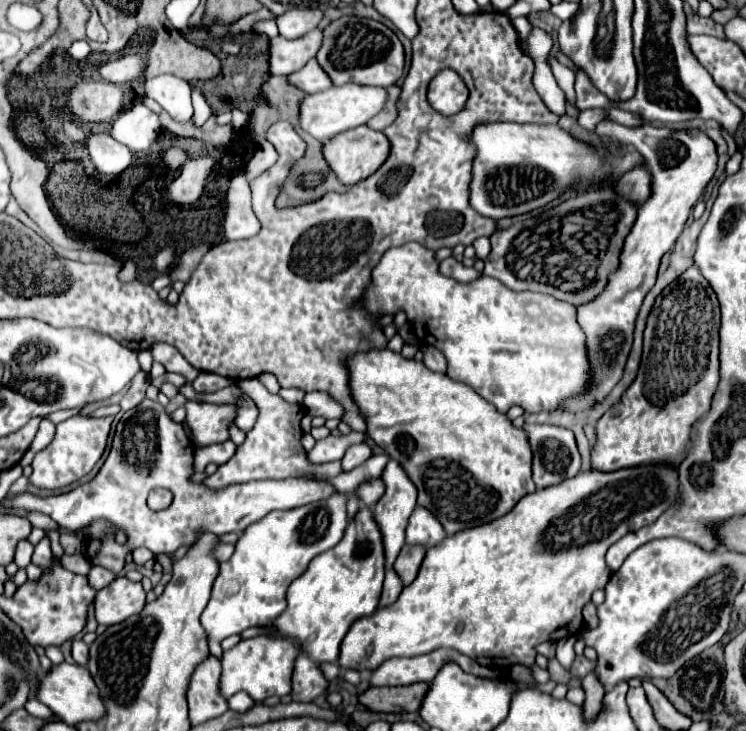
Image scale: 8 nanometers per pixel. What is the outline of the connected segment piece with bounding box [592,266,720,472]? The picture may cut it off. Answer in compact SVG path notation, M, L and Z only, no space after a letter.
M696 266L656 298L644 330L644 354L636 382L596 426L592 468L614 472L646 464L676 466L686 454L692 424L710 410L718 374L720 306Z

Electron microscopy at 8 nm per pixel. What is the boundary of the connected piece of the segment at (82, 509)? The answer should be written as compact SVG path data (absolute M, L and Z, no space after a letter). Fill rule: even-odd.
M146 398L120 418L112 440L110 456L90 482L80 484L66 494L50 498L20 494L12 500L12 506L44 512L58 526L72 532L80 532L96 520L110 522L128 536L126 544L120 546L116 540L112 540L112 536L104 536L106 540L100 540L100 550L94 556L88 556L88 562L90 566L102 566L114 574L120 574L126 554L140 546L152 550L154 554L170 554L176 552L180 546L190 546L192 542L196 542L202 532L212 532L216 536L228 532L240 534L272 510L290 510L316 500L324 500L332 492L336 492L326 482L306 478L258 480L212 490L202 482L190 482L194 474L192 464L194 444L186 436L182 424L176 424L166 414L160 402L152 402ZM156 486L168 488L174 496L172 504L158 512L150 510L146 504L148 492Z

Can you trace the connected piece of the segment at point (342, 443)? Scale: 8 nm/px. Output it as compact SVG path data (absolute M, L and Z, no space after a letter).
M350 432L346 436L334 436L330 434L328 438L316 442L316 446L308 452L308 462L312 464L326 464L326 462L336 462L344 456L344 452L348 450L350 444L362 442L366 438L366 434L360 432Z

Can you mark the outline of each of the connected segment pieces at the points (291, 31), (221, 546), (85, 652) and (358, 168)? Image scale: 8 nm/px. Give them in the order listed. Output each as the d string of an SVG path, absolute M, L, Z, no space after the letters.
M304 8L304 10L288 10L276 18L280 36L284 38L300 38L302 34L314 30L322 20L322 10Z
M218 542L218 546L214 548L214 558L218 562L228 561L228 558L232 556L234 552L234 544L224 544L224 542Z
M74 640L72 642L72 658L76 660L76 664L86 666L86 662L89 660L89 649L84 640Z
M368 126L352 128L352 130L338 134L336 138L330 138L328 142L322 144L324 160L328 162L328 166L332 168L332 172L340 178L340 182L344 186L352 186L352 184L368 178L370 174L374 174L384 164L384 160L388 158L388 152L390 152L388 138L382 132L370 130Z

